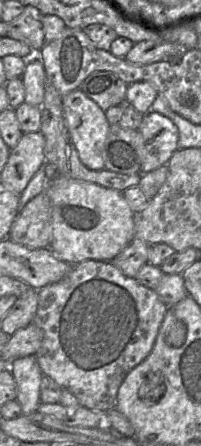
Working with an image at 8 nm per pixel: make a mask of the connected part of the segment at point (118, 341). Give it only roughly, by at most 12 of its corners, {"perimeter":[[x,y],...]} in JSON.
{"perimeter":[[112,262],[38,290],[35,357],[115,409],[168,306]]}

